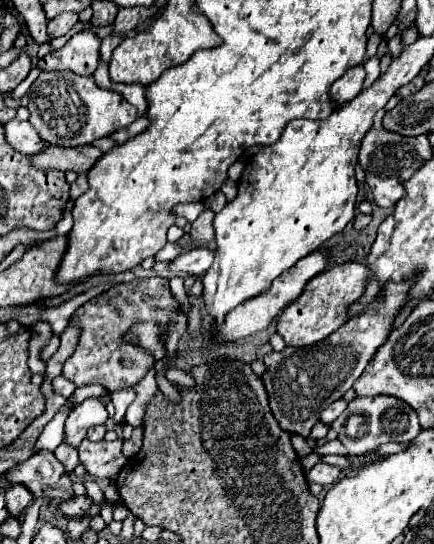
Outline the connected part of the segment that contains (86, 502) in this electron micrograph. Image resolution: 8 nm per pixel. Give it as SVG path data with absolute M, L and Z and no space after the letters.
M80 495L80 497L72 497L60 503L60 511L72 519L76 517L84 517L88 513L88 509L92 507L92 499L88 495Z

